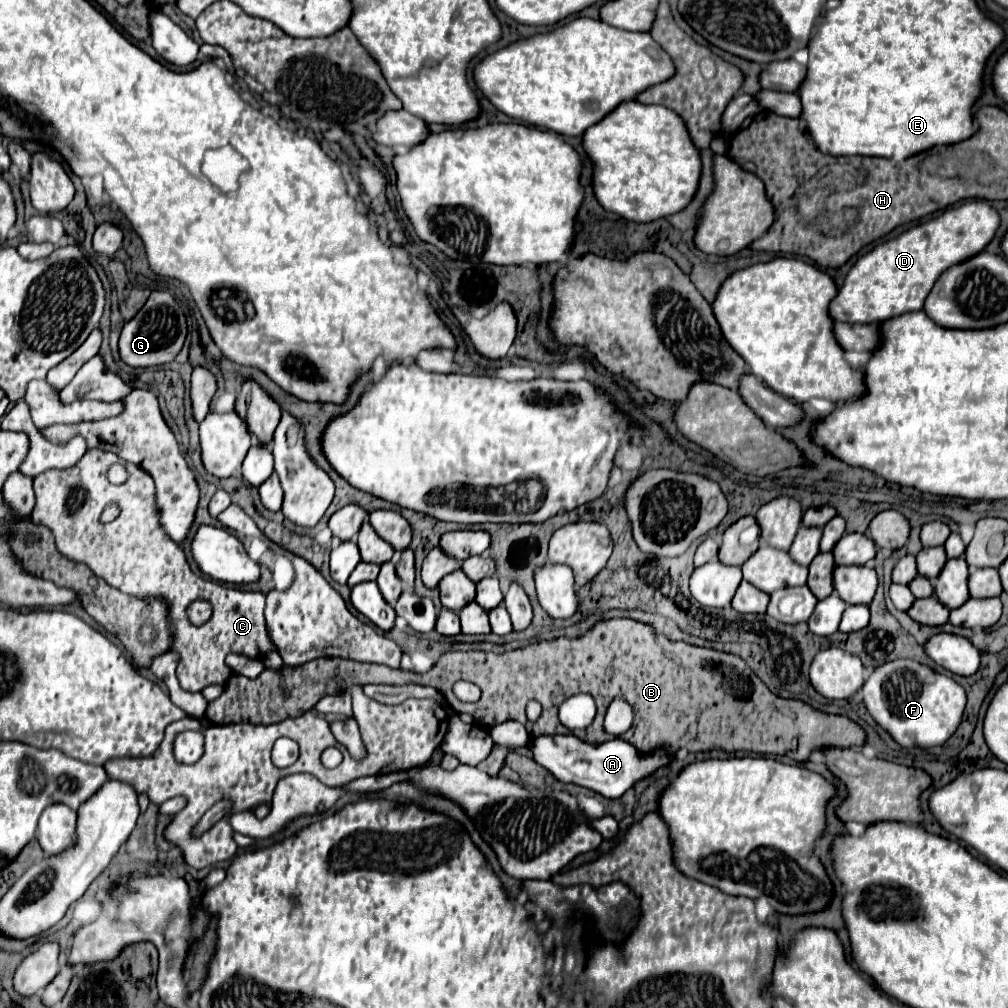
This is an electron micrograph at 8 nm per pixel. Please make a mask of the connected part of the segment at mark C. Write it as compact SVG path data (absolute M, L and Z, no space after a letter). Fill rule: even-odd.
M88 450L72 468L64 470L48 470L34 478L34 492L36 492L36 508L32 512L32 522L42 524L52 530L56 548L62 556L66 556L72 562L86 564L96 576L104 578L112 588L134 596L138 600L164 600L168 604L168 624L172 632L172 646L170 652L176 652L180 656L176 674L178 682L188 692L200 692L210 684L226 684L226 680L232 676L232 668L224 664L224 658L228 654L242 654L252 660L264 658L268 652L278 650L268 634L268 626L264 620L264 604L266 596L262 592L246 592L246 590L234 590L226 588L220 582L204 580L196 576L182 552L178 552L178 544L172 542L168 536L164 536L162 528L158 526L158 512L154 504L154 484L150 476L144 476L140 468L134 464L128 464L120 460L118 456L112 456L112 452L100 452L100 450ZM112 464L122 464L128 472L128 480L124 484L112 484L108 482L106 474ZM108 504L118 504L120 516L108 524L100 522L102 510ZM192 598L206 598L210 600L214 614L210 622L202 626L194 626L186 616L186 606L192 602Z

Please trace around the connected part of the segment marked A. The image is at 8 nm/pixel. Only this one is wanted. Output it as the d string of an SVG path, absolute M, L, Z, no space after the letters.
M574 734L540 736L530 742L530 750L534 754L534 760L548 772L552 772L556 780L564 784L578 784L590 788L606 798L620 798L636 780L652 774L656 768L670 762L670 758L660 756L660 752L644 760L642 756L636 756L636 750L630 748L630 744L624 744L620 738L592 746L584 744L582 740L576 740Z

